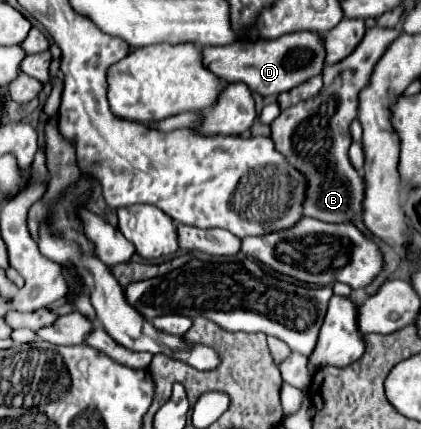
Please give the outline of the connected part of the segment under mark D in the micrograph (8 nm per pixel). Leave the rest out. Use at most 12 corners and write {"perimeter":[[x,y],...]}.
{"perimeter":[[310,31],[204,47],[222,81],[278,95],[324,67]]}

